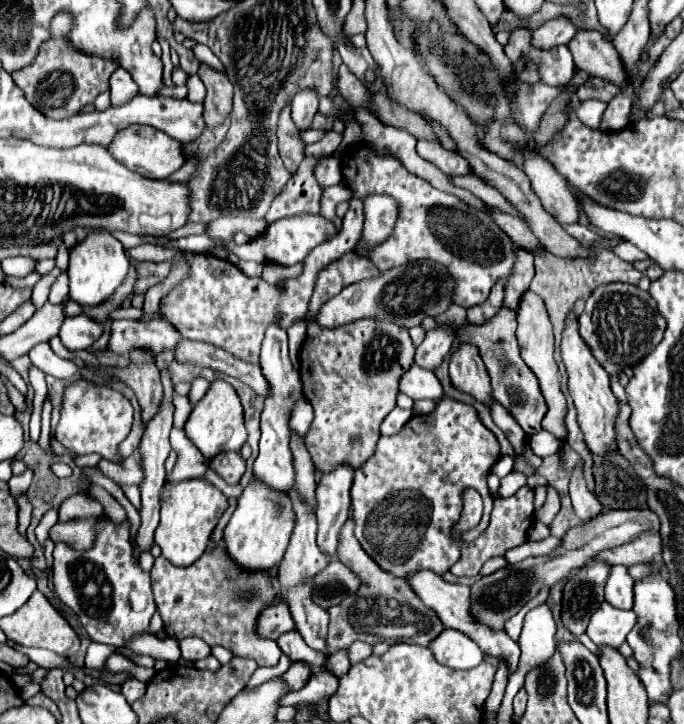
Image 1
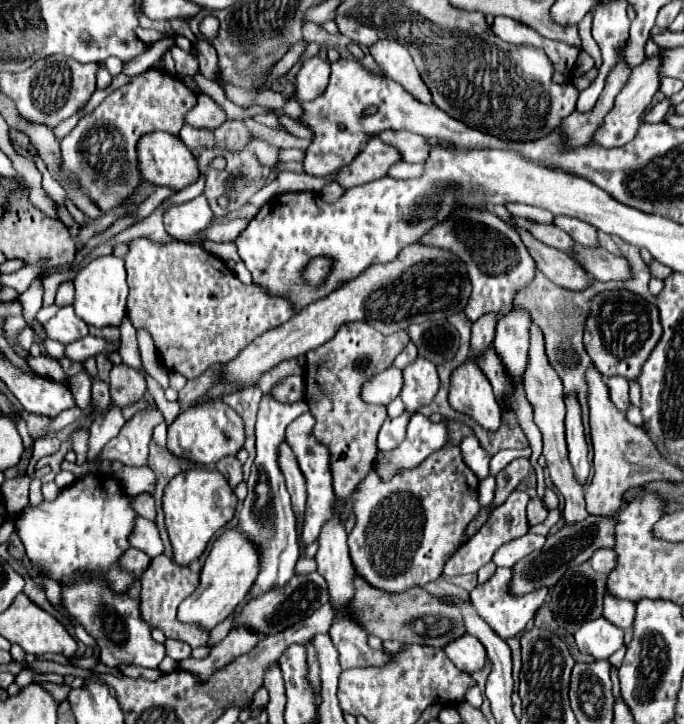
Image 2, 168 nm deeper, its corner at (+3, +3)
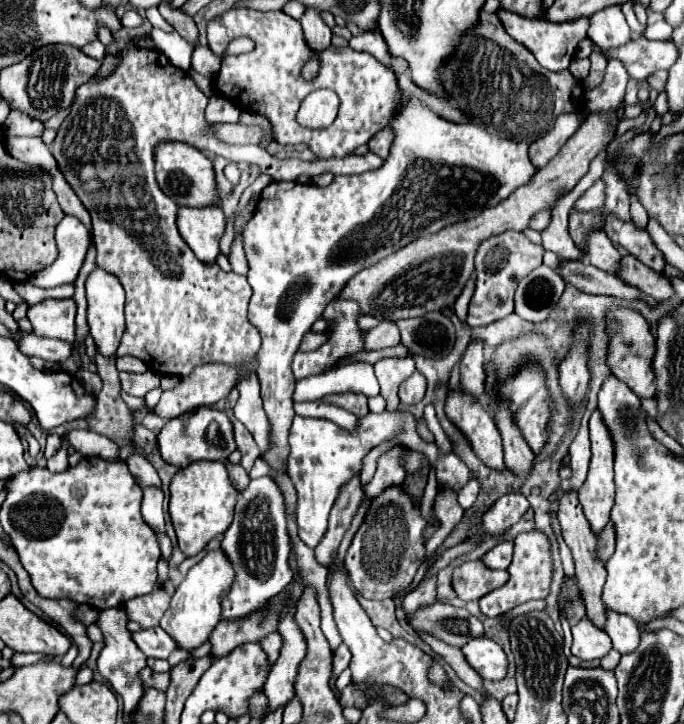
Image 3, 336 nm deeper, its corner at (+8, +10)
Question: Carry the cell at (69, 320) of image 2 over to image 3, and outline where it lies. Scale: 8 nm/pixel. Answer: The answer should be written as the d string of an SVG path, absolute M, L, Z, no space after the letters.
M72 298L66 300L42 300L28 308L28 320L34 332L42 338L56 338L68 344L74 344L74 318L76 318L76 302Z

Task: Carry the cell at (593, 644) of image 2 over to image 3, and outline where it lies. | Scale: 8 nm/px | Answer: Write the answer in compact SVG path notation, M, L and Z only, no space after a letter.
M586 618L572 628L572 636L574 636L572 654L578 656L580 660L600 660L612 650L610 636L604 630L596 628Z

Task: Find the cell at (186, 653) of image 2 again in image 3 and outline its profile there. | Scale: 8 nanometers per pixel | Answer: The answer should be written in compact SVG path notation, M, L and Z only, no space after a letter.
M160 626L138 630L132 634L132 640L148 658L168 658L176 648L176 642Z

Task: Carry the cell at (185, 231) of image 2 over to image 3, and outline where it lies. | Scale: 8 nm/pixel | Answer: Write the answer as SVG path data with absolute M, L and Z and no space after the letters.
M178 208L178 228L184 236L184 242L192 248L192 252L198 256L204 264L216 264L216 258L220 254L220 238L226 230L226 216L220 208L204 208L204 212L196 212L196 208Z

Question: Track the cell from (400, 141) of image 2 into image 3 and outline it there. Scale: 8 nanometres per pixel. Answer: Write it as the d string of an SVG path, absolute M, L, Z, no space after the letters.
M390 128L380 130L378 134L374 134L374 136L368 140L368 148L370 148L370 152L378 154L380 158L386 158L386 156L388 156L388 152L390 152L390 144L392 144L392 130L390 130Z

